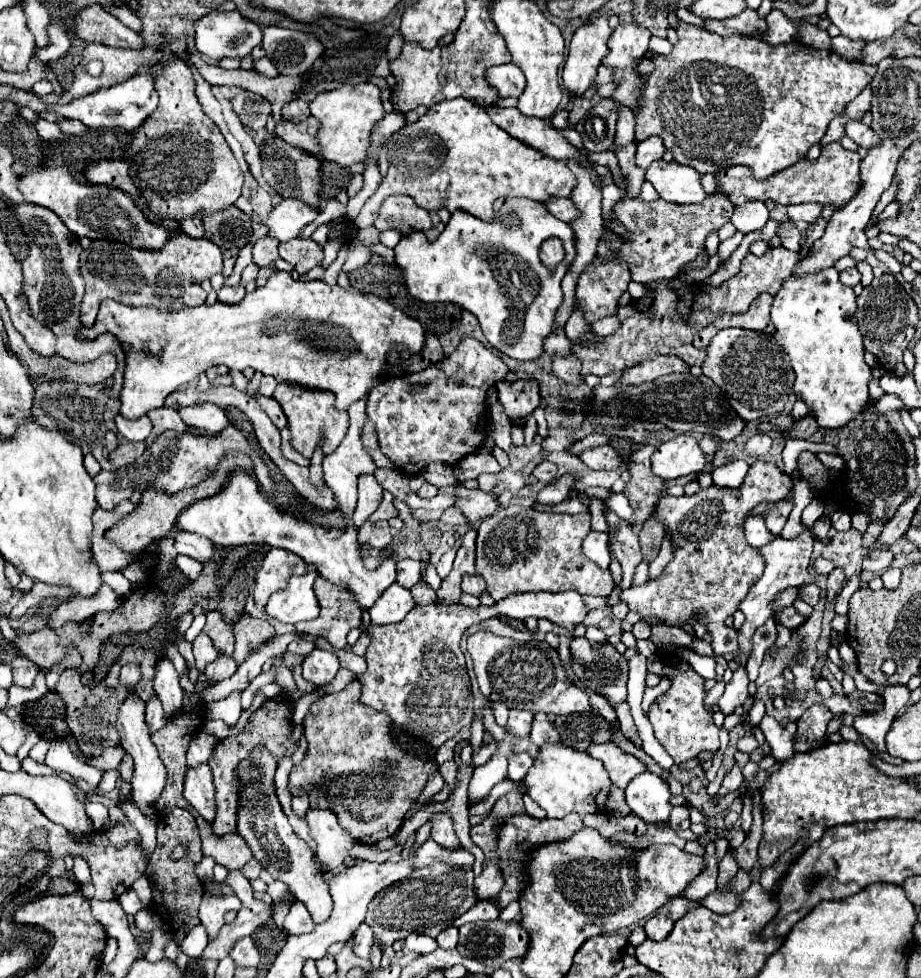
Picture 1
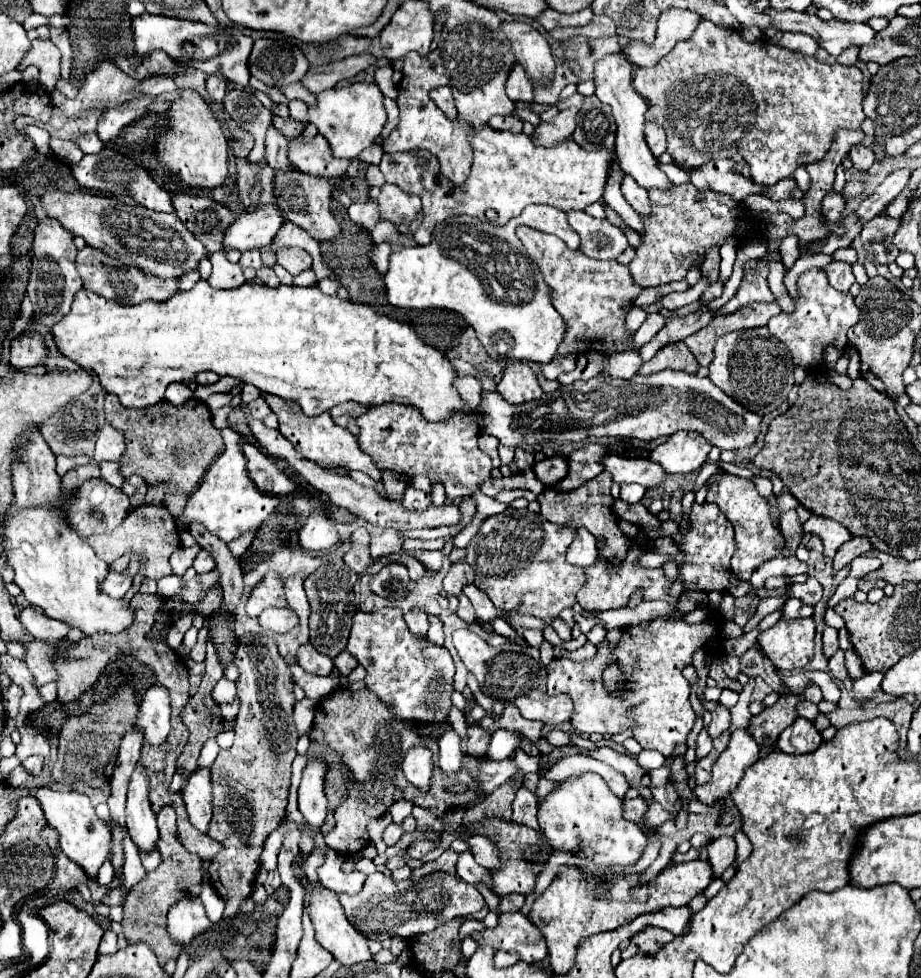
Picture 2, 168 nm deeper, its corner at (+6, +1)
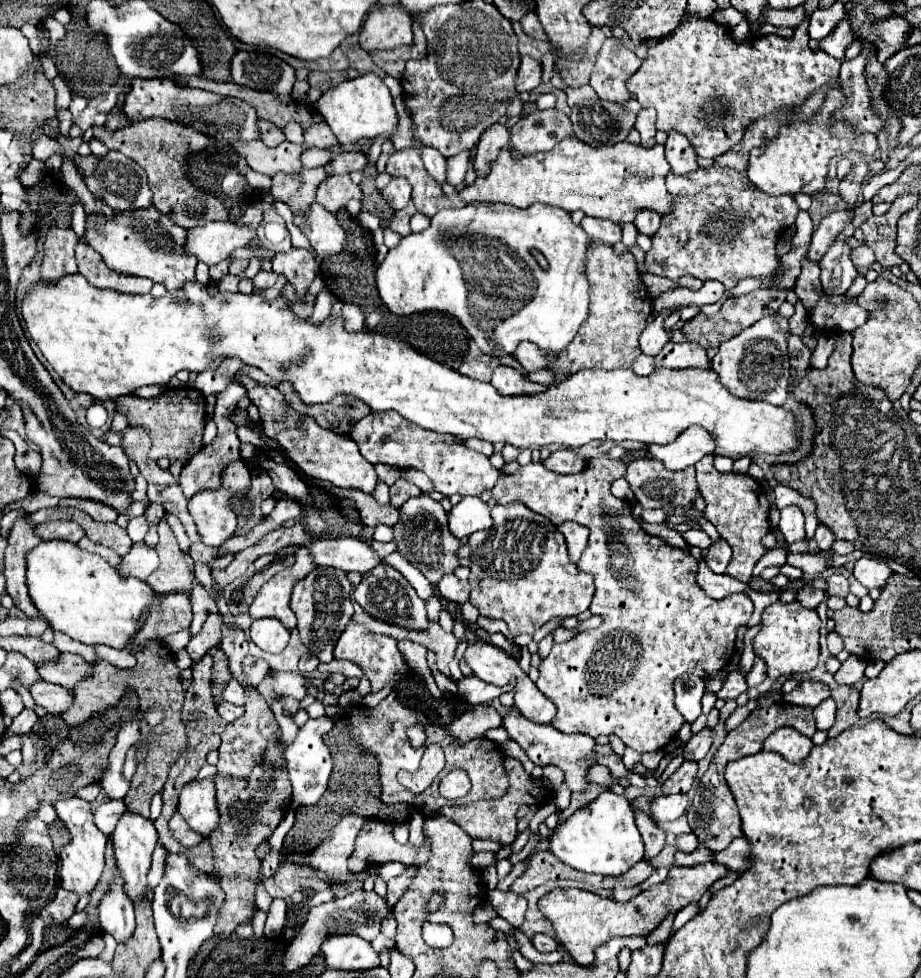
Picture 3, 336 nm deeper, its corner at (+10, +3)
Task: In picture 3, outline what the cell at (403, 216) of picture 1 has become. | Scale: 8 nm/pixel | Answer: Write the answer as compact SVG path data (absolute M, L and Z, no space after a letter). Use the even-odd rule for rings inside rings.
M392 178L390 184L382 190L382 196L394 210L402 210L410 202L410 192L412 186L408 184L406 178Z

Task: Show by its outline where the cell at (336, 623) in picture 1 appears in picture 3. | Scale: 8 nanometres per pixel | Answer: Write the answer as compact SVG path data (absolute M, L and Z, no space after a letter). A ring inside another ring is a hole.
M318 566L314 568L306 578L302 578L292 592L292 612L298 618L298 630L302 642L308 646L308 650L320 658L320 662L330 662L334 656L334 646L338 642L338 636L344 632L346 624L350 622L354 608L352 608L352 590L346 572Z

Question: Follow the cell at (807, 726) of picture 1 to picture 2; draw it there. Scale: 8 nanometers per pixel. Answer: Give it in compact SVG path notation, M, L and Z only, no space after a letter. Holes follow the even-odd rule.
M796 718L796 722L788 726L778 738L780 750L790 754L808 754L814 752L820 744L822 736L814 728L814 722L808 718Z

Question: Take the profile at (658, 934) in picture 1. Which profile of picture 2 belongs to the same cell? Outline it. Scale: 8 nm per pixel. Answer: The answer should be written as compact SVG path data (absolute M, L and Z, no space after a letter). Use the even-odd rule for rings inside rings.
M644 928L642 932L638 932L638 936L634 936L628 944L628 948L622 952L622 956L634 956L638 952L646 952L652 954L656 952L662 944L670 942L674 938L672 932L664 930L664 928Z

